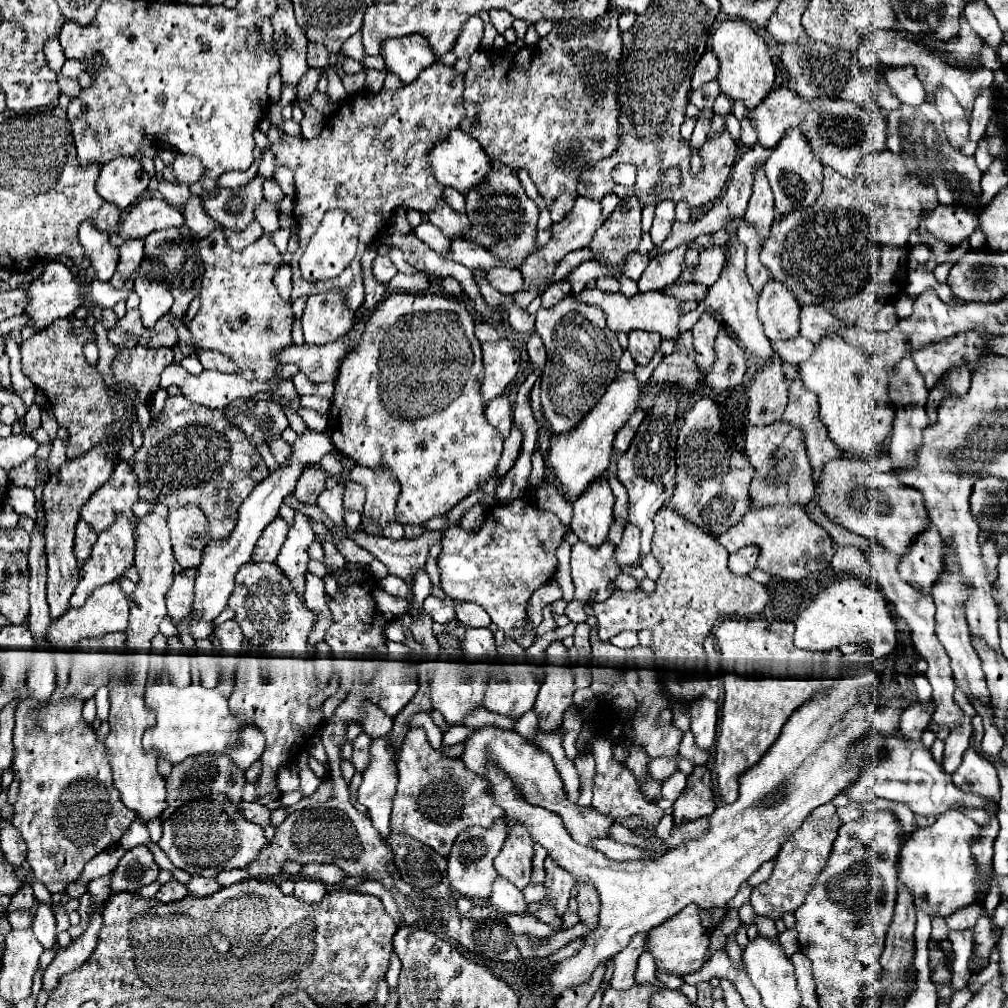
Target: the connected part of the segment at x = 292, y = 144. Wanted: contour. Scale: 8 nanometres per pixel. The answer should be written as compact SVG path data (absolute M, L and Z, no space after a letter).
M436 61L430 69L424 69L414 83L402 85L398 91L382 89L380 93L358 93L354 99L350 97L340 105L336 115L326 121L326 127L318 137L306 141L302 137L284 135L284 139L272 147L276 161L290 167L294 173L294 217L300 227L298 241L304 241L292 255L292 299L304 293L298 259L326 211L338 209L350 213L360 225L360 243L354 263L334 279L334 285L322 285L318 291L330 287L346 289L352 297L350 307L356 311L364 301L360 255L374 241L376 233L382 231L396 207L430 213L440 201L444 201L444 187L436 181L428 157L430 151L442 143L450 131L458 129L464 119L462 79L464 77L452 67Z

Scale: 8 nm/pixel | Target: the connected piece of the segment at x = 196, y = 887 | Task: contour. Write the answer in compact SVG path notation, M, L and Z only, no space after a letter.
M192 877L186 887L188 887L188 893L192 897L208 897L208 895L212 895L212 893L216 893L216 891L222 889L222 885L218 885L218 881L214 877L212 879Z

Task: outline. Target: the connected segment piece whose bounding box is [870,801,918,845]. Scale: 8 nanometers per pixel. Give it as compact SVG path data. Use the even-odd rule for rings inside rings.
M882 801L882 803L870 803L870 805L872 805L874 809L886 809L886 811L890 811L890 813L900 821L900 825L902 825L902 829L904 829L902 845L904 845L906 837L910 837L910 833L912 833L914 829L918 829L916 819L914 819L914 813L910 811L908 805L902 805L902 803L896 803L896 801Z

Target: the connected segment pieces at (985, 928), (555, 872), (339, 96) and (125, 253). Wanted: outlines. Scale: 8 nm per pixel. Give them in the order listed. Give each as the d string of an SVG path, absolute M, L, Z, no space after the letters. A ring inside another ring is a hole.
M982 915L976 925L974 925L974 937L976 937L976 953L980 957L980 961L976 965L970 965L970 969L974 971L980 971L982 967L988 965L988 955L990 955L990 949L996 945L996 937L992 935L992 921L988 915Z
M546 857L544 867L546 871L544 887L548 889L548 899L554 901L554 907L558 911L558 915L562 915L564 909L566 909L566 905L568 905L570 891L576 885L574 877L566 869L562 869L560 865L556 865L556 861L552 857Z
M326 67L326 75L328 75L328 95L330 95L330 99L332 99L334 103L344 101L348 93L346 93L340 77L338 77L330 67Z
M128 239L122 247L120 247L120 259L118 259L118 267L114 277L110 279L110 283L114 287L122 287L124 281L134 273L134 269L138 269L140 261L144 259L144 241L142 239Z

